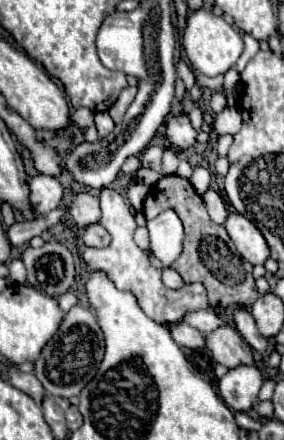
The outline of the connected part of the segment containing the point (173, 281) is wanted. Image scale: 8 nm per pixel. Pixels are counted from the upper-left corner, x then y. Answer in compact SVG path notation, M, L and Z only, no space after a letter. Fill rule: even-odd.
M166 268L166 270L162 272L162 280L164 280L164 284L166 284L168 288L182 288L182 286L184 286L184 280L182 280L180 274L178 274L176 270L172 270L172 268Z

